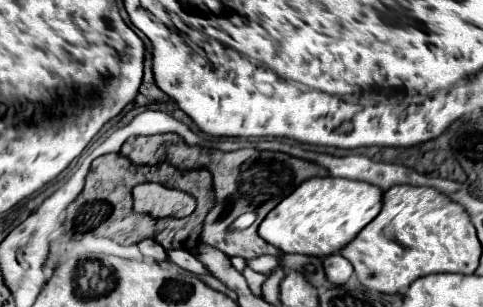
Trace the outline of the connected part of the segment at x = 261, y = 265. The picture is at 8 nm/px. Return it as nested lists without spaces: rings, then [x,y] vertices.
[[[263,255],[263,257],[246,261],[253,271],[259,271],[259,273],[265,273],[265,275],[271,273],[277,267],[277,257],[271,257],[271,255]]]

